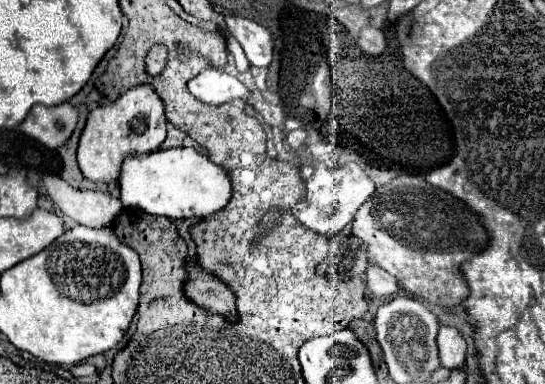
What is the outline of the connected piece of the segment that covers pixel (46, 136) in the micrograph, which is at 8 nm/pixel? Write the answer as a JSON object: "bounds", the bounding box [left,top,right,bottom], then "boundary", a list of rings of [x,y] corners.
{"bounds":[20,103,78,149],"boundary":[[[60,103],[54,107],[34,105],[28,117],[20,123],[20,131],[50,149],[58,149],[72,135],[76,121],[78,109],[70,103]]]}

